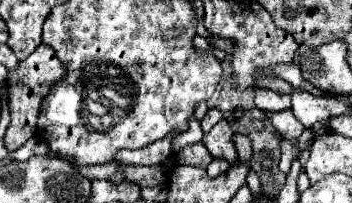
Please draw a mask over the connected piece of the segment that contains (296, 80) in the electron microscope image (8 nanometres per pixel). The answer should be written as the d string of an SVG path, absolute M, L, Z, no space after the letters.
M290 64L290 66L272 66L272 68L264 70L264 72L280 74L280 78L282 78L282 80L286 80L286 82L290 82L294 88L306 90L306 92L310 92L310 94L318 96L318 98L328 98L328 100L332 100L332 98L334 98L334 96L326 96L326 92L322 92L322 90L318 90L314 84L306 82L306 80L302 78L302 72L300 72L300 68L298 68L296 64Z

